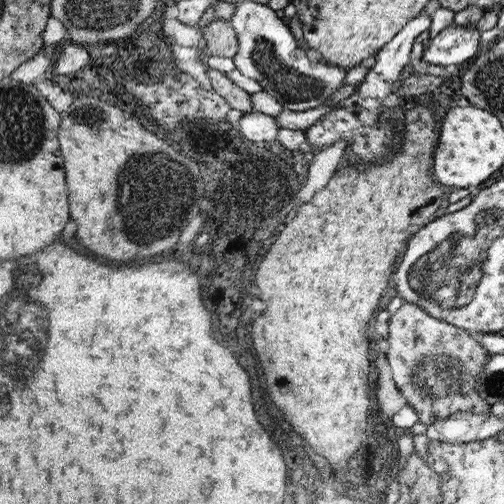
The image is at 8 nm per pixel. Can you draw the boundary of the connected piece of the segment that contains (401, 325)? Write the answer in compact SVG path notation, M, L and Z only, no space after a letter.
M405 301L390 314L387 360L392 377L407 404L414 406L417 421L426 426L455 412L484 414L491 405L476 392L476 379L488 362L489 353L477 339L456 325L433 317L417 304Z

